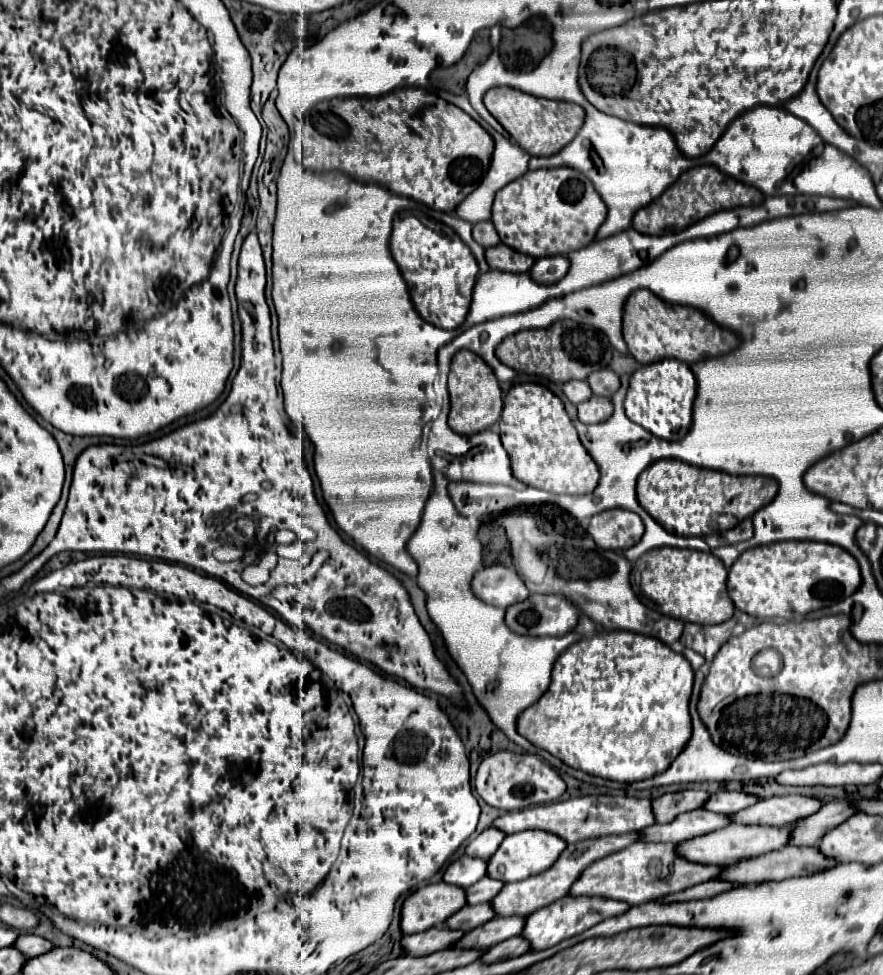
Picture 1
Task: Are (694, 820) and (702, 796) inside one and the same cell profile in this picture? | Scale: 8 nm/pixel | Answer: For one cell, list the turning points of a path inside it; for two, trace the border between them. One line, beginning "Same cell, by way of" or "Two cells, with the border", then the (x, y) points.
Two cells, with the border (656, 824), (672, 823), (680, 814), (685, 814), (689, 811), (694, 811), (700, 808), (705, 808)

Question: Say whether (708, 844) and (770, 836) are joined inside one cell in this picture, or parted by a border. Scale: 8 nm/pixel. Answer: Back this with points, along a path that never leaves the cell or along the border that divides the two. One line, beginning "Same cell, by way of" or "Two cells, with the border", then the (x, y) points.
Same cell, by way of (716, 842)

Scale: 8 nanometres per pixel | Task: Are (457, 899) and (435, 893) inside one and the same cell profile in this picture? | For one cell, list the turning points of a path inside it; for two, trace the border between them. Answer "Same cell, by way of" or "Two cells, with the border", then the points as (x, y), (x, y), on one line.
Same cell, by way of (447, 890)

